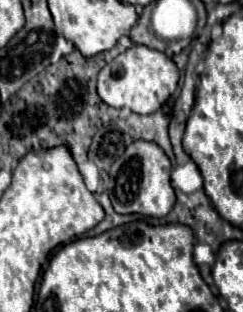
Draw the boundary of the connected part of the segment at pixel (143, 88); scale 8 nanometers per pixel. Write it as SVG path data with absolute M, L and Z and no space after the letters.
M133 45L131 49L119 53L113 61L109 61L97 79L97 93L103 103L109 107L121 109L127 107L133 113L149 115L163 107L163 103L175 93L179 81L179 69L175 63L161 51L149 49L145 45Z

